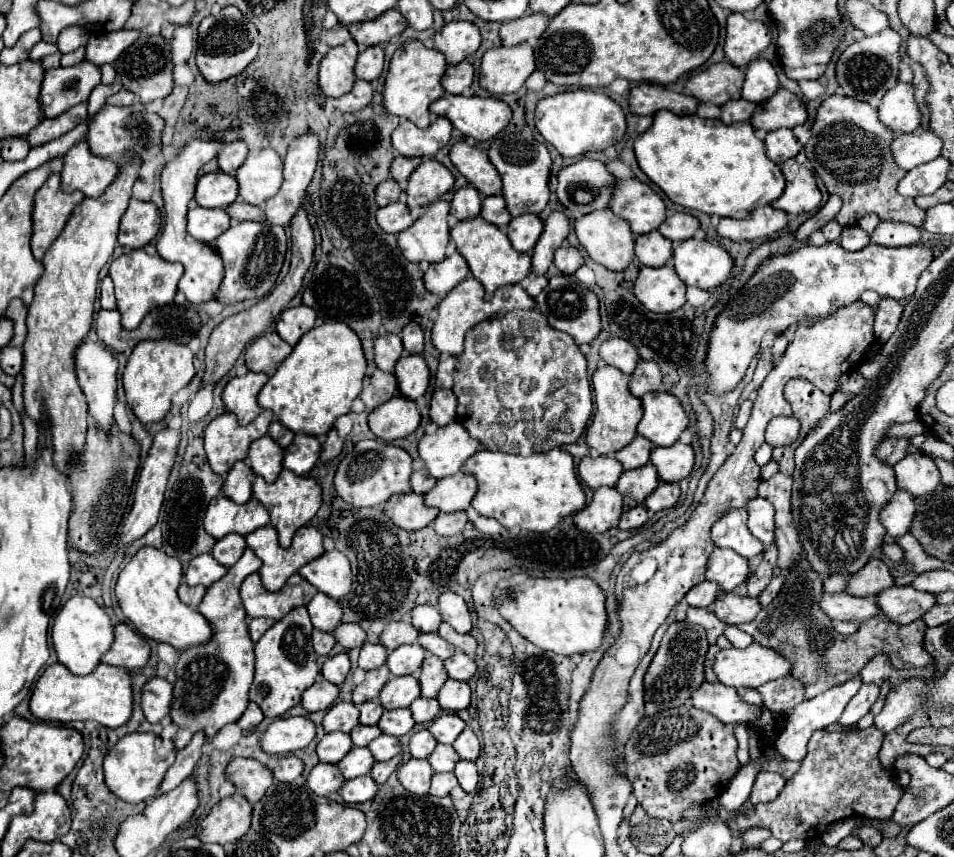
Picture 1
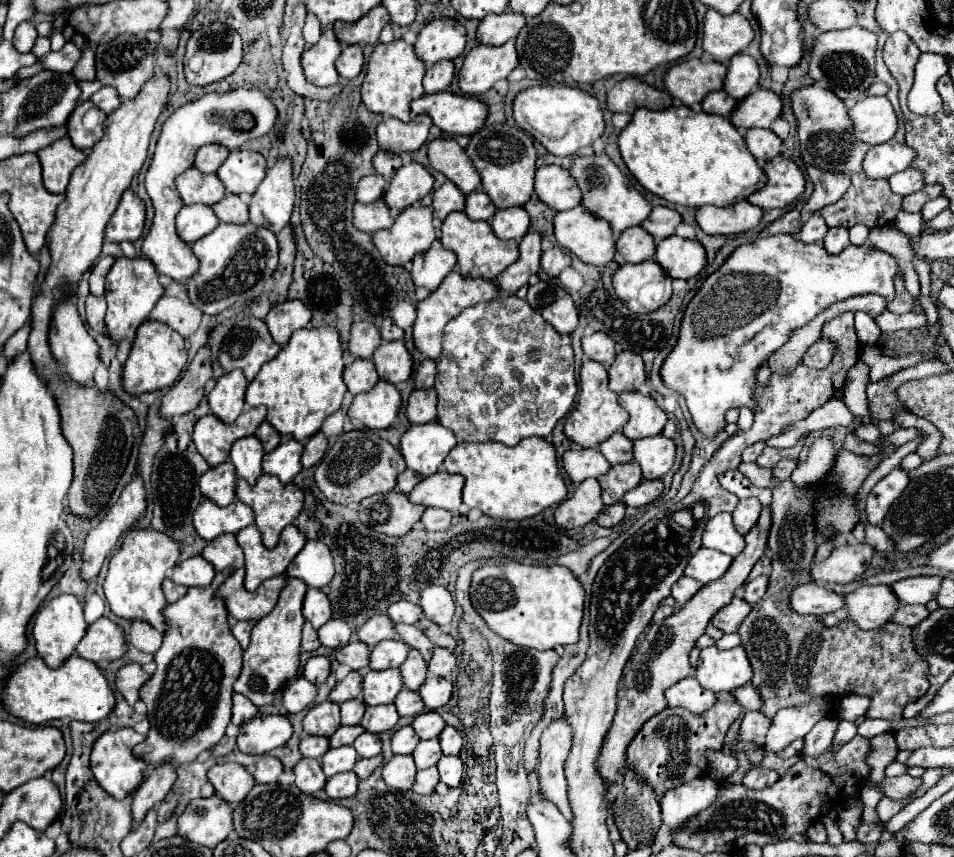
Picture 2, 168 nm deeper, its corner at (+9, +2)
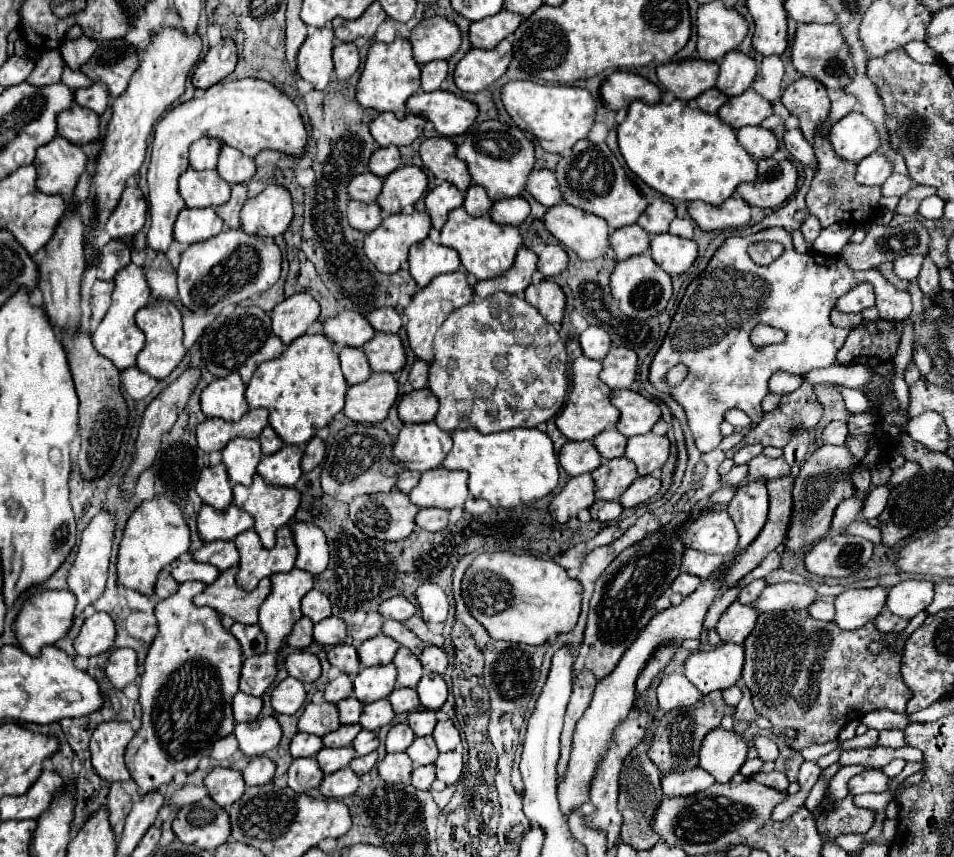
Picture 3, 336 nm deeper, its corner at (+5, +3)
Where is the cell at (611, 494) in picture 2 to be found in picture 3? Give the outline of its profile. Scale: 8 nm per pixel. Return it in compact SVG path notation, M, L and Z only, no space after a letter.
M620 457L620 459L604 461L592 473L592 477L596 483L596 499L616 501L638 475L636 475L636 465L626 457Z

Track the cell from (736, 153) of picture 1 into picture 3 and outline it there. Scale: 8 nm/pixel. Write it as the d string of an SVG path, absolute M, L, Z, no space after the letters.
M678 99L670 105L632 101L626 121L618 125L618 145L630 171L668 199L700 199L710 205L720 205L736 193L740 183L758 177L756 161L738 143L732 127L720 123L718 115L694 111Z

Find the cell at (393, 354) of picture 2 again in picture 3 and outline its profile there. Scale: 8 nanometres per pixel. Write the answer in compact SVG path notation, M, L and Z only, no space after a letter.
M378 333L376 339L368 341L362 349L368 357L372 371L398 373L406 365L406 349L404 349L398 335Z

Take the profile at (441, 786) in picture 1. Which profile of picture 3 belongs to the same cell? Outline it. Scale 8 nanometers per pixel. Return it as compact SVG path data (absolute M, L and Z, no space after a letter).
M424 765L424 767L416 767L412 771L412 785L416 789L430 789L430 785L436 779L436 767L434 765Z

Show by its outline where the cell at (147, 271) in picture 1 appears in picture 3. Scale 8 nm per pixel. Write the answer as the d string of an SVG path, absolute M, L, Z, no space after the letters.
M130 263L124 269L118 271L118 275L114 277L114 293L112 293L112 305L110 311L106 313L106 317L100 321L92 341L98 353L102 353L104 357L108 357L120 371L126 367L134 367L136 365L136 355L138 351L144 347L144 333L138 329L138 325L134 323L134 315L138 309L150 305L152 299L152 291L148 287L144 269Z

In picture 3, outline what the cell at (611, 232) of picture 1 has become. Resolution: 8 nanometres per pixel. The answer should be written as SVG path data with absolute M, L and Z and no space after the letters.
M560 203L546 211L544 223L548 231L582 261L594 261L606 255L610 247L610 227L604 219L584 213L578 207Z

